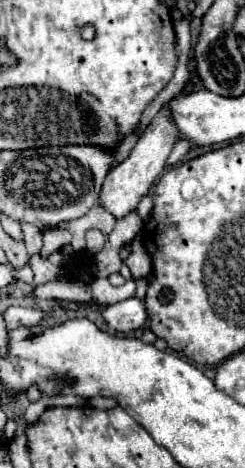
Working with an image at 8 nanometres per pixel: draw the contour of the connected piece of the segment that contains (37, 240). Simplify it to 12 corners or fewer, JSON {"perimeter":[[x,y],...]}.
{"perimeter":[[21,224],[28,255],[39,253],[43,232],[35,225]]}

